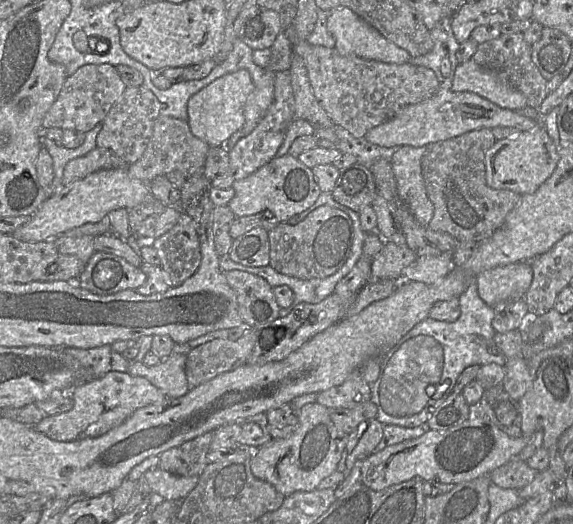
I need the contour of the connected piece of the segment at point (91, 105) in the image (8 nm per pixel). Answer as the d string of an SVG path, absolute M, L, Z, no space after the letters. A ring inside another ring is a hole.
M110 64L81 66L66 77L57 98L42 120L41 132L49 128L70 129L83 133L90 131L102 123L125 89L126 85L114 66Z

